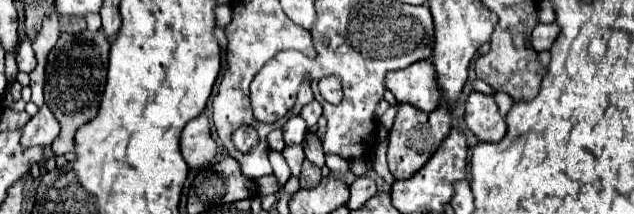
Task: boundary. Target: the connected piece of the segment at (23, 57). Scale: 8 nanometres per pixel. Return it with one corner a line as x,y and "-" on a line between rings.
23,39
21,45
19,45
19,51
17,51
17,67
19,67
19,71
31,73
35,65
37,65
37,59
35,59
31,41
29,39

